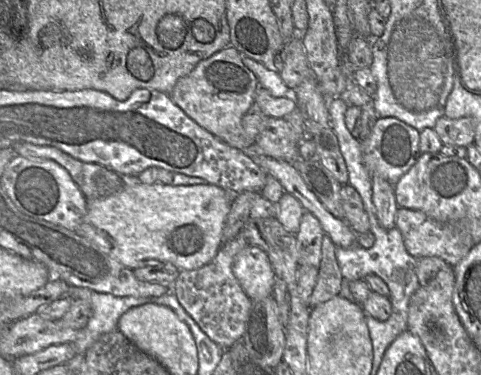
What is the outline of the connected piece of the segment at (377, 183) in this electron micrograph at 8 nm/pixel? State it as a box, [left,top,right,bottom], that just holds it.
[372,177,398,230]

